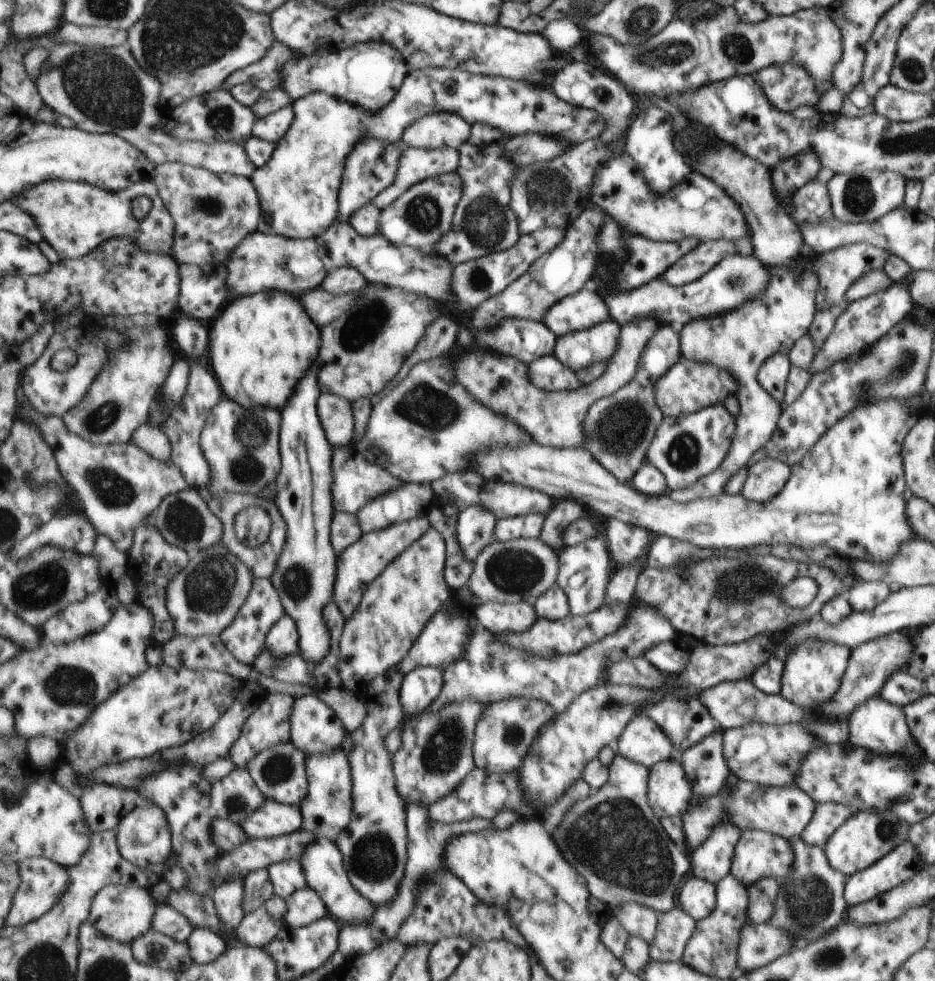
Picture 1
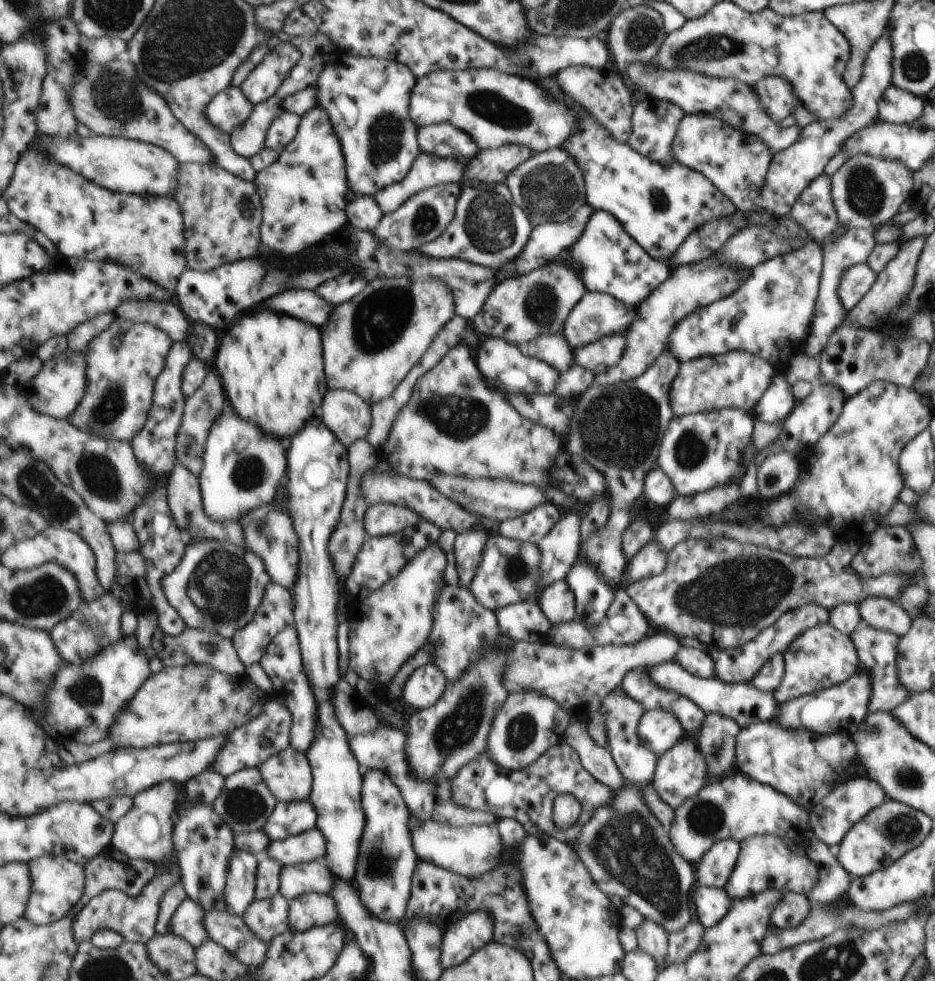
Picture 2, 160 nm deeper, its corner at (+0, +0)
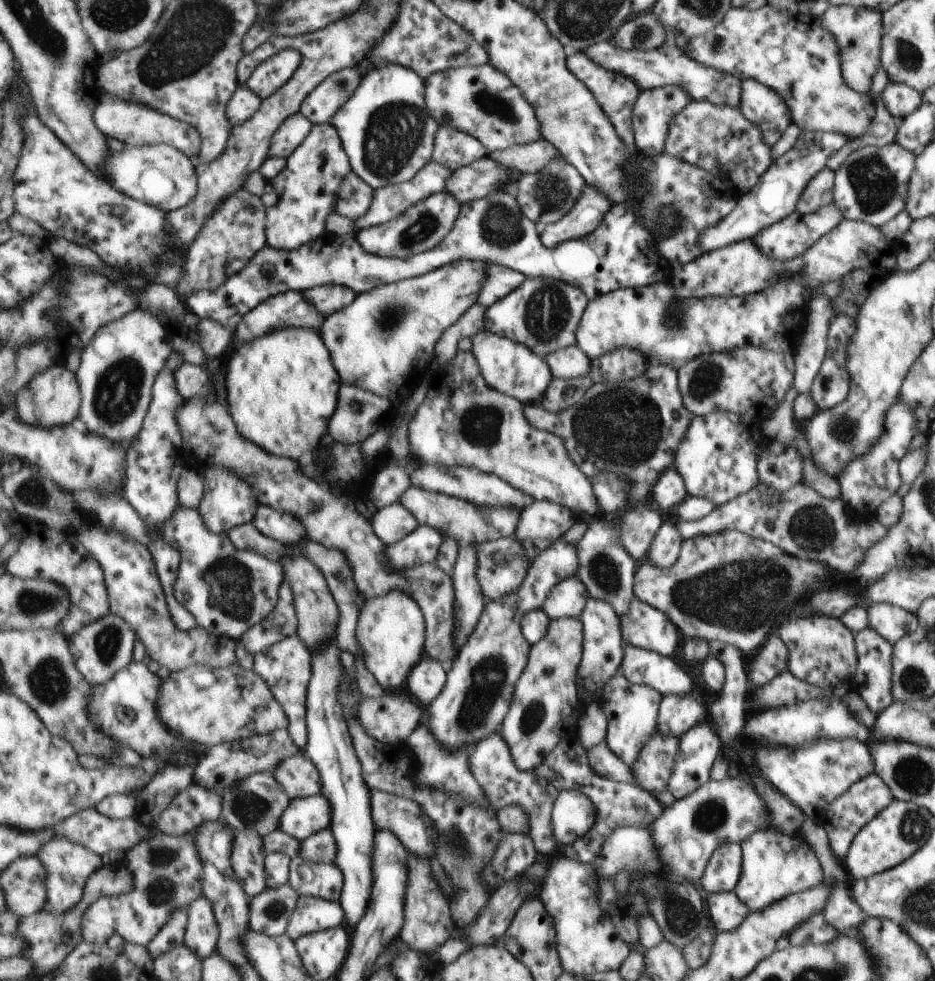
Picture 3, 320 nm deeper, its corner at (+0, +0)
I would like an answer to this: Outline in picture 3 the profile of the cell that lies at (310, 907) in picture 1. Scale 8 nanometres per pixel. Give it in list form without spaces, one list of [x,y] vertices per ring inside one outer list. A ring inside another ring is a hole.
[[[303,895],[286,933],[298,942],[310,934],[329,930],[345,923],[346,912],[341,902]]]

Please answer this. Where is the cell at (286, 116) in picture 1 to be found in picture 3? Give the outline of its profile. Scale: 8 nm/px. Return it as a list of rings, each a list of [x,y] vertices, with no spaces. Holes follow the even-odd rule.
[[[303,113],[291,115],[277,130],[270,146],[270,156],[288,159],[310,136],[314,125]]]

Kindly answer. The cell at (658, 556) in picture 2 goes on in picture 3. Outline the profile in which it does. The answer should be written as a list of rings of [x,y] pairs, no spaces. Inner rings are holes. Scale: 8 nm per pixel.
[[[670,518],[667,522],[663,522],[658,530],[657,536],[652,542],[647,561],[659,568],[671,566],[679,554],[681,543],[682,536]]]

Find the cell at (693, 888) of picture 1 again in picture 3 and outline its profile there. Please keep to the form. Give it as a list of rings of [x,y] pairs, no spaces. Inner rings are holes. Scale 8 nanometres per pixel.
[[[733,891],[707,895],[707,910],[715,923],[714,932],[730,932],[748,916],[748,908]]]

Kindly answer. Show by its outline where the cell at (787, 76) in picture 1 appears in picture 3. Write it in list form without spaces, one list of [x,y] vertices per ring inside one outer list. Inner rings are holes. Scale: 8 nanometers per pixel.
[[[755,79],[740,80],[738,111],[760,131],[782,133],[791,123],[786,103],[770,87]]]

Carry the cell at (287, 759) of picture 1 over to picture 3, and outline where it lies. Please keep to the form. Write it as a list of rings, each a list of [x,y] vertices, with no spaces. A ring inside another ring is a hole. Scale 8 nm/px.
[[[304,752],[284,760],[273,773],[293,800],[322,792],[318,766]]]

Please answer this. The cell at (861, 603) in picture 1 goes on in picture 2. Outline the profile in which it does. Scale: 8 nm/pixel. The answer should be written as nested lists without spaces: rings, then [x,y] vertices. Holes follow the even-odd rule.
[[[867,597],[858,605],[858,613],[871,628],[893,633],[896,637],[905,636],[913,620],[895,601],[881,597]]]

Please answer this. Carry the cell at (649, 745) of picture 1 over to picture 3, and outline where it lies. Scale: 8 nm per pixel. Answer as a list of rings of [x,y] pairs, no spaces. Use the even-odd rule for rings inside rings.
[[[695,687],[684,695],[665,695],[658,706],[657,733],[679,738],[687,730],[705,720],[705,706],[699,689]]]

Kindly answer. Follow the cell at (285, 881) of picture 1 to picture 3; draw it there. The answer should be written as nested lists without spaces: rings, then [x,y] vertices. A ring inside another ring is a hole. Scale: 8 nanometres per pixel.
[[[301,856],[290,864],[289,884],[301,895],[340,902],[345,884],[337,863],[318,863]]]

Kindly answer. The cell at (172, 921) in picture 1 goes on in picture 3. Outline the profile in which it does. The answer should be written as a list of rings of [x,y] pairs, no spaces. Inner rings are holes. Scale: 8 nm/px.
[[[205,896],[198,898],[188,911],[188,925],[184,944],[203,960],[218,950],[221,928],[214,904]]]

